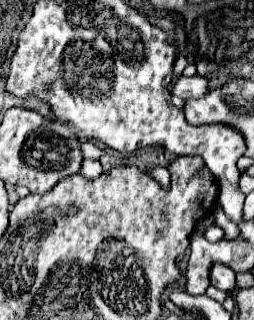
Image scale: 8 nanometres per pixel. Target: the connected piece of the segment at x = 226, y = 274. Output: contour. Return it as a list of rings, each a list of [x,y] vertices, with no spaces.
[[[212,264],[212,272],[210,272],[210,284],[216,288],[224,288],[230,290],[236,284],[236,276],[230,268],[224,268],[224,264]]]

